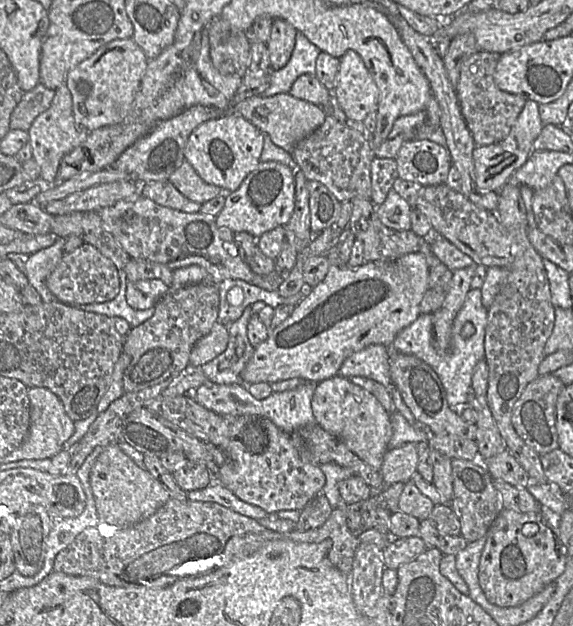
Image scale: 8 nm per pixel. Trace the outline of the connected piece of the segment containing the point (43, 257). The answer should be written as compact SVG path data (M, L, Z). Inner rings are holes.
M58 238L53 245L26 256L19 262L28 284L37 290L44 303L58 301L48 289L47 279L62 259L64 244L65 238Z

